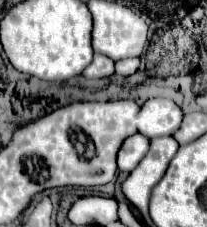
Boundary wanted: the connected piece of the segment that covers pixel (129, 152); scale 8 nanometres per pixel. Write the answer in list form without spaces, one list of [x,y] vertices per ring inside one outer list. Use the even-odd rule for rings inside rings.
[[[139,133],[125,139],[119,153],[117,153],[119,171],[121,173],[131,173],[137,167],[137,163],[143,159],[143,155],[147,153],[147,145],[149,145],[149,139],[139,135]]]

